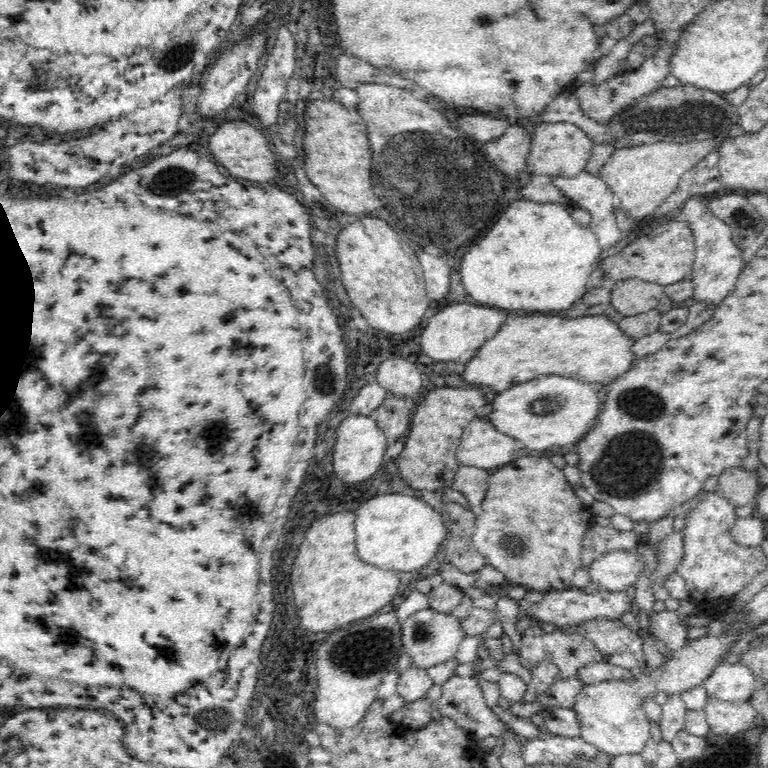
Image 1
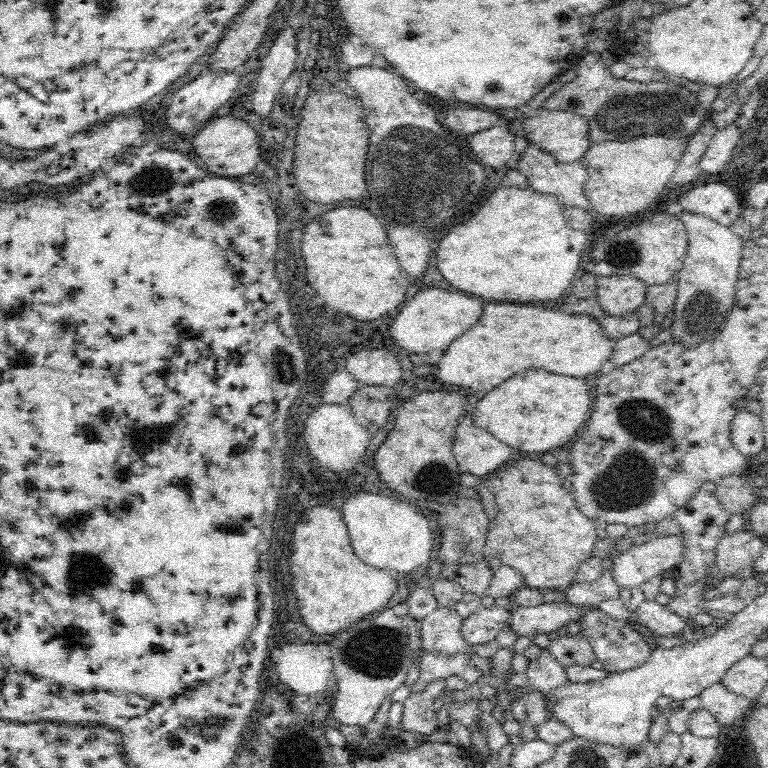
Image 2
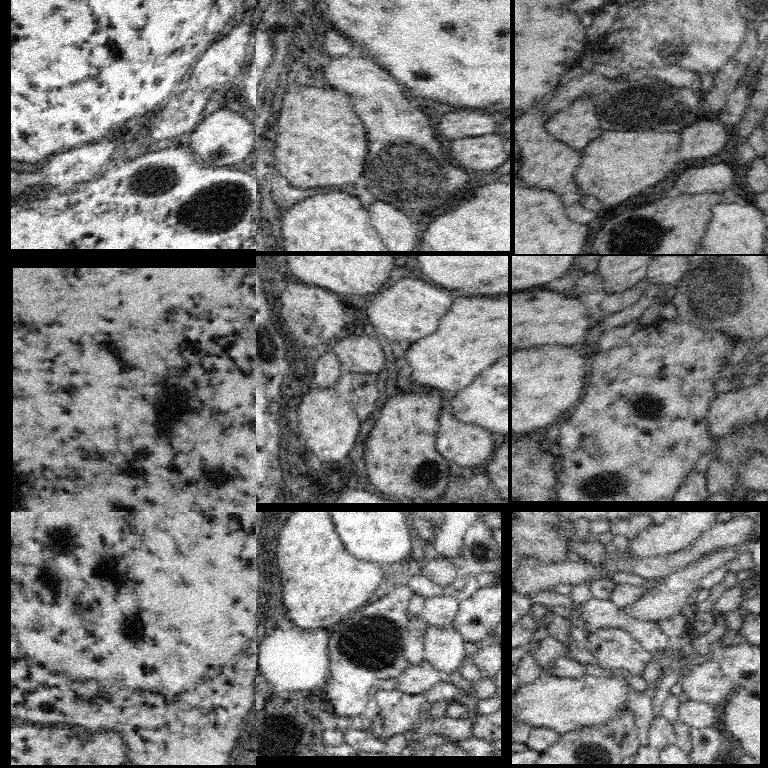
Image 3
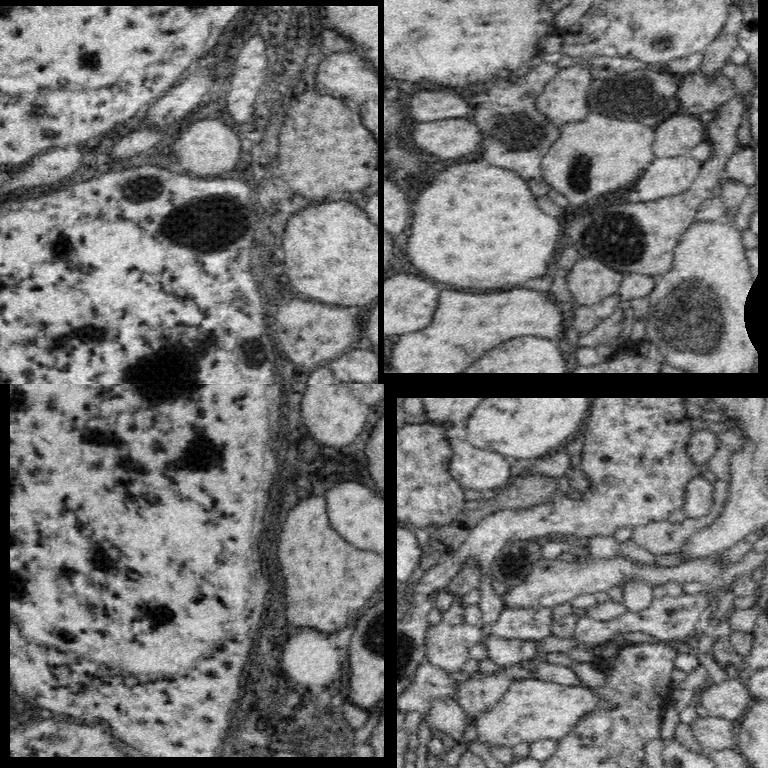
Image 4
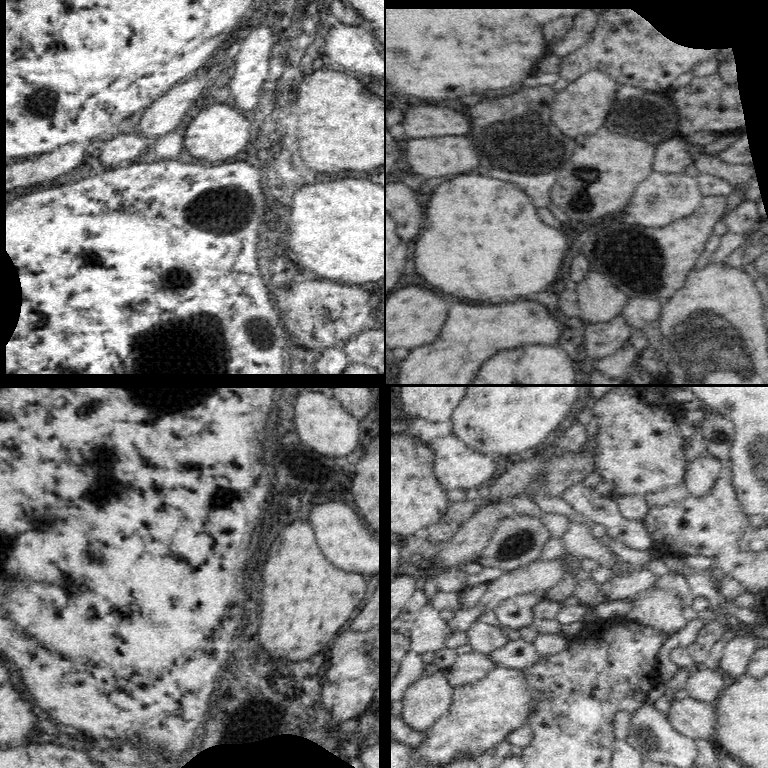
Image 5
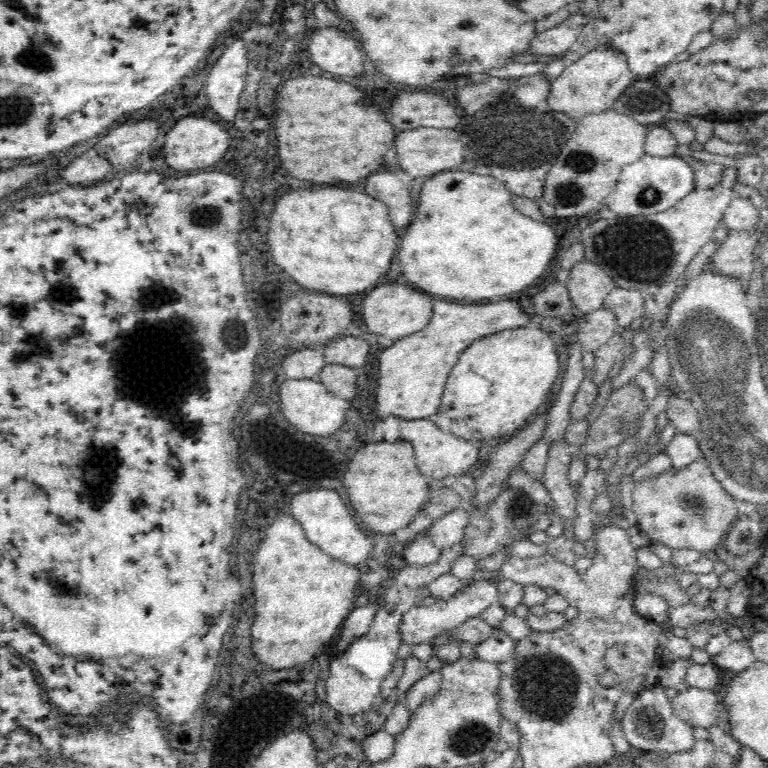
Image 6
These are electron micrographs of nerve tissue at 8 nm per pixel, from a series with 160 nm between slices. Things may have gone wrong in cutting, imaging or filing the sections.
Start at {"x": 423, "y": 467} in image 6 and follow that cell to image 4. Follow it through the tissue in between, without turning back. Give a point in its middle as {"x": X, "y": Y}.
{"x": 475, "y": 468}

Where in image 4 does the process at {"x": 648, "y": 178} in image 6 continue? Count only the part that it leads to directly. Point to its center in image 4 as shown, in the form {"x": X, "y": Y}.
{"x": 667, "y": 176}

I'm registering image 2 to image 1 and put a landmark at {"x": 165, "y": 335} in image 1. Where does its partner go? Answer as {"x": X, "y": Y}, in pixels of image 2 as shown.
{"x": 150, "y": 335}

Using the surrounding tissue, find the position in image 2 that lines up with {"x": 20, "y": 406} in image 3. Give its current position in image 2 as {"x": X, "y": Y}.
{"x": 10, "y": 393}

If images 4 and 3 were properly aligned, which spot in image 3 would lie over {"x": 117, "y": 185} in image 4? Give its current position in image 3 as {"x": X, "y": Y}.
{"x": 128, "y": 181}

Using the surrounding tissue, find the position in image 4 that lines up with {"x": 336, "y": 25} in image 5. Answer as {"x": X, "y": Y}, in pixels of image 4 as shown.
{"x": 321, "y": 43}

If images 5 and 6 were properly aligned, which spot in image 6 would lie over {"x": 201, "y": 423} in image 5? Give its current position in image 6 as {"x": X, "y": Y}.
{"x": 193, "y": 420}

